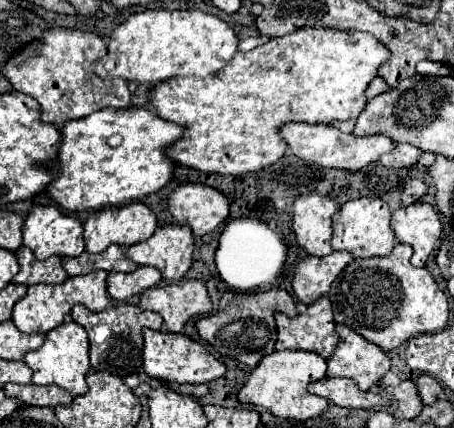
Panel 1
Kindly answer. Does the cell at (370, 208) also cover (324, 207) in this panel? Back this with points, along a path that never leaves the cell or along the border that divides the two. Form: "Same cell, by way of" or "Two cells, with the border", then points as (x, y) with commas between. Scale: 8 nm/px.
Two cells, with the border (332, 251), (332, 216), (334, 216), (334, 214), (339, 210), (340, 206)

